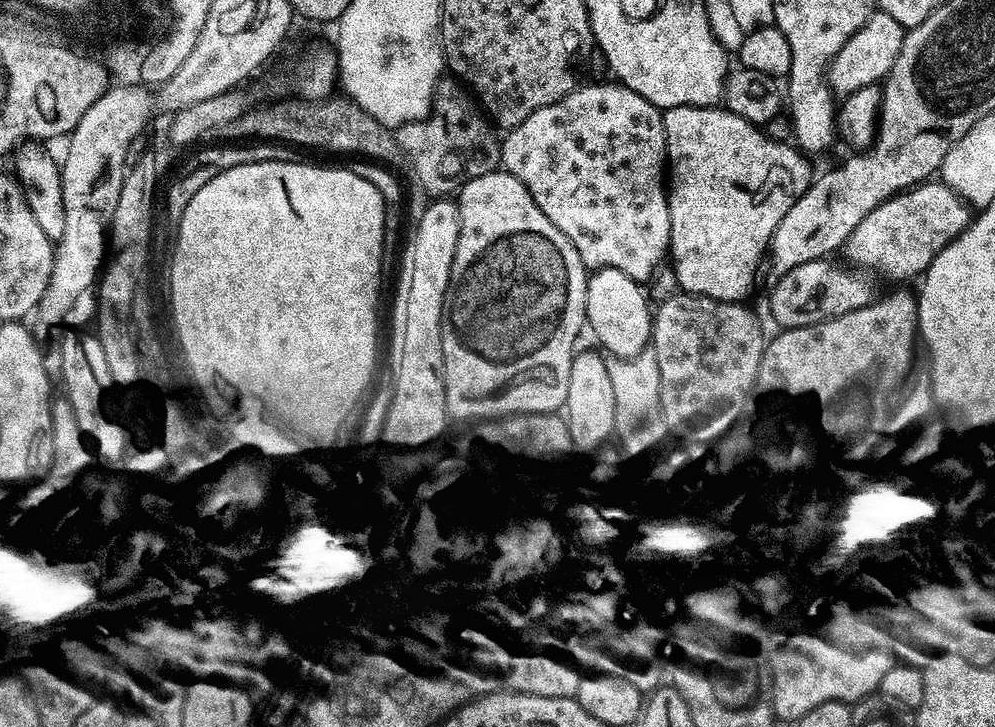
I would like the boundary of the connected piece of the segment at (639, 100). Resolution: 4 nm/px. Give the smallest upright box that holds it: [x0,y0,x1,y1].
[500,82,672,282]

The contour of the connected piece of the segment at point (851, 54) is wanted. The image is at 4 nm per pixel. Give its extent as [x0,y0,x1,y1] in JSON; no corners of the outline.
[826,10,905,98]

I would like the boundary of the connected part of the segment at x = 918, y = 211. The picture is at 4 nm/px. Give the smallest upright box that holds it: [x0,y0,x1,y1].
[842,182,973,280]

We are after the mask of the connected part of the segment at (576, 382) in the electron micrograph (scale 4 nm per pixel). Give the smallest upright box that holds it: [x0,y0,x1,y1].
[562,351,616,453]

